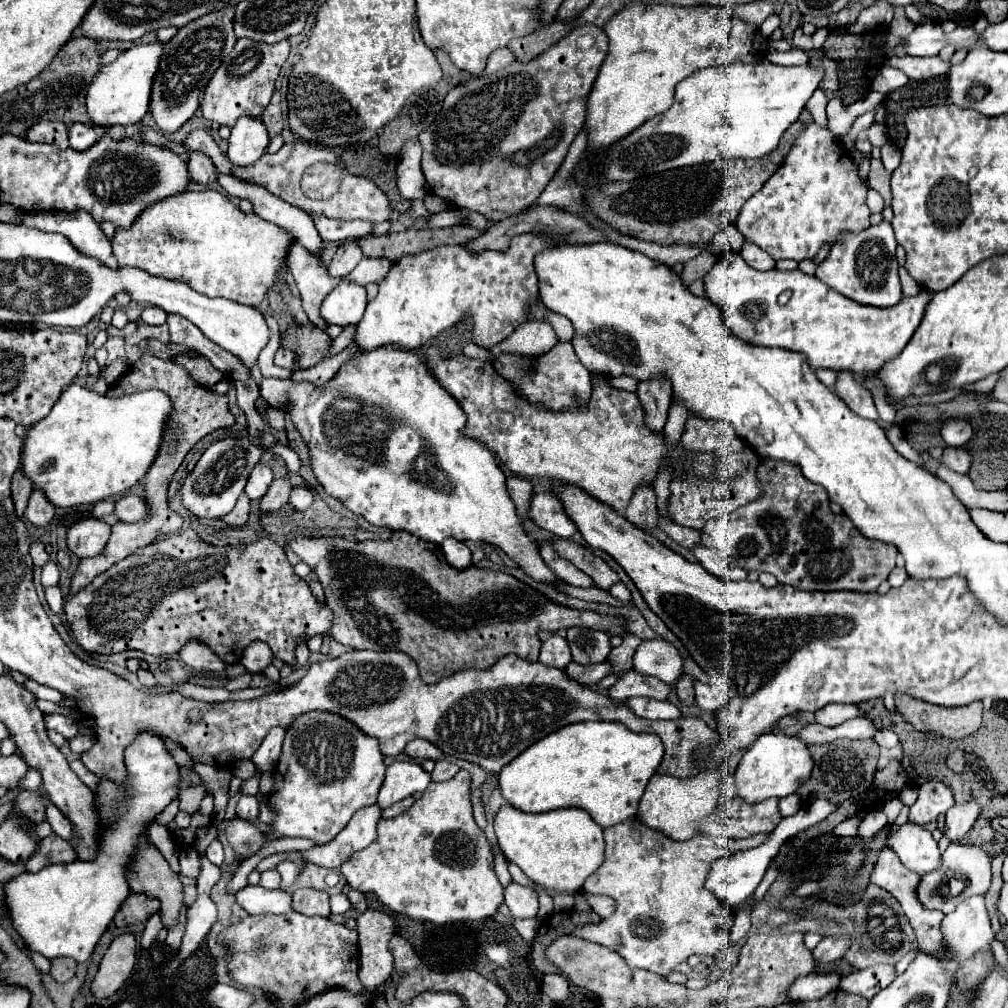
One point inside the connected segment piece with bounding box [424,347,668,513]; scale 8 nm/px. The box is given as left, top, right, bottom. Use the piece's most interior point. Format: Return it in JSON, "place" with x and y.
{"place":[605,450]}

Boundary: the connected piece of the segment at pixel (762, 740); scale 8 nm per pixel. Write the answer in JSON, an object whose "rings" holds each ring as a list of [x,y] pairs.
{"rings":[[[764,733],[746,749],[734,773],[736,795],[744,797],[748,803],[758,803],[768,797],[786,797],[810,779],[812,767],[814,763],[808,753],[808,745],[802,739],[798,741],[796,735]]]}

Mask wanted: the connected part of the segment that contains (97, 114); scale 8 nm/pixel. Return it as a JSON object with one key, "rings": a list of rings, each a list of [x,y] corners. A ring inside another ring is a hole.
{"rings":[[[162,43],[136,45],[120,53],[118,59],[104,65],[88,85],[86,109],[88,117],[96,127],[114,127],[114,125],[136,125],[148,113],[150,103],[150,81],[158,69],[162,53]]]}

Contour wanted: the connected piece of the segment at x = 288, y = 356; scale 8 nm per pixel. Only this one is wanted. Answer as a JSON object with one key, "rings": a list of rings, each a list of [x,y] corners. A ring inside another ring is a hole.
{"rings":[[[282,347],[274,355],[274,365],[278,365],[278,367],[292,367],[292,361],[294,361],[294,353],[286,351]]]}

